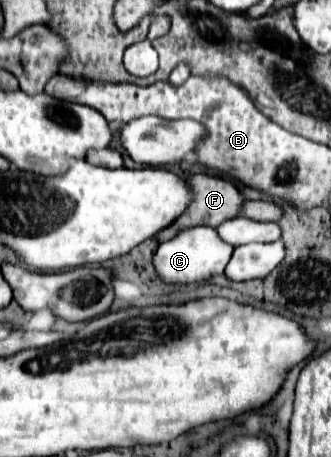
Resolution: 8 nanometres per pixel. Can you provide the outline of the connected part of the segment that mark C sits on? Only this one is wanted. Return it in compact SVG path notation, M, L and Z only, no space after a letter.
M192 227L192 229L184 229L174 239L158 245L158 251L154 253L154 269L158 277L170 285L200 283L214 275L222 275L226 263L232 257L232 251L234 247L224 245L224 241L218 237L218 233L212 227Z

